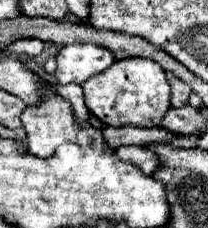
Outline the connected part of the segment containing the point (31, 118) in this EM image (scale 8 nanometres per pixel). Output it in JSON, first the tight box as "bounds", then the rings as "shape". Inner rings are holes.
{"bounds":[21,98,107,156],"shape":[[[47,98],[47,102],[43,102],[43,106],[39,106],[39,110],[27,108],[21,114],[21,122],[23,122],[23,128],[27,132],[27,148],[35,156],[53,156],[57,146],[65,144],[65,142],[73,142],[79,146],[93,146],[93,148],[107,146],[101,130],[77,126],[77,122],[73,120],[71,108],[67,106],[67,102],[63,102],[63,98]]]}

